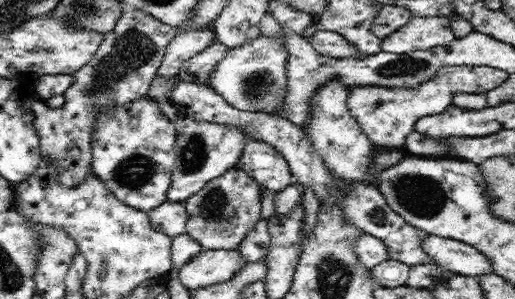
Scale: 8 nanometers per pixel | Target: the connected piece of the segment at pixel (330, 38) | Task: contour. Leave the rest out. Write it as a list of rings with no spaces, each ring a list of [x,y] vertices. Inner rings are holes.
[[[317,31],[311,38],[311,43],[321,55],[328,58],[366,60],[369,56],[356,43],[350,42],[341,34],[336,34],[335,32]]]

